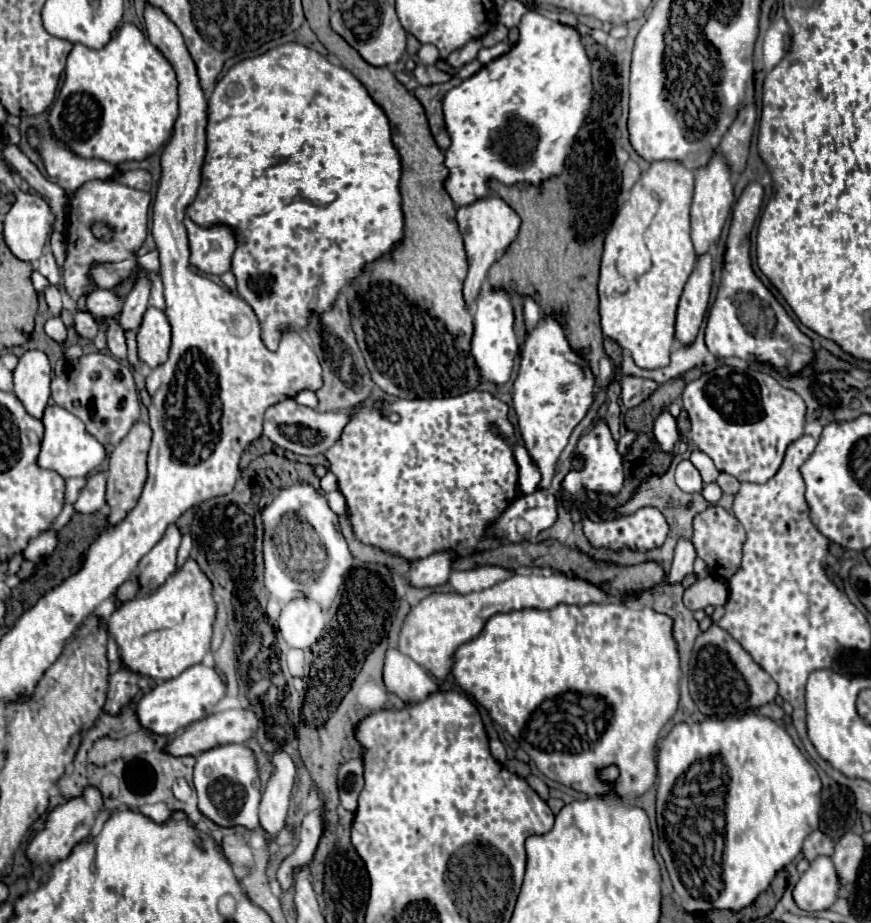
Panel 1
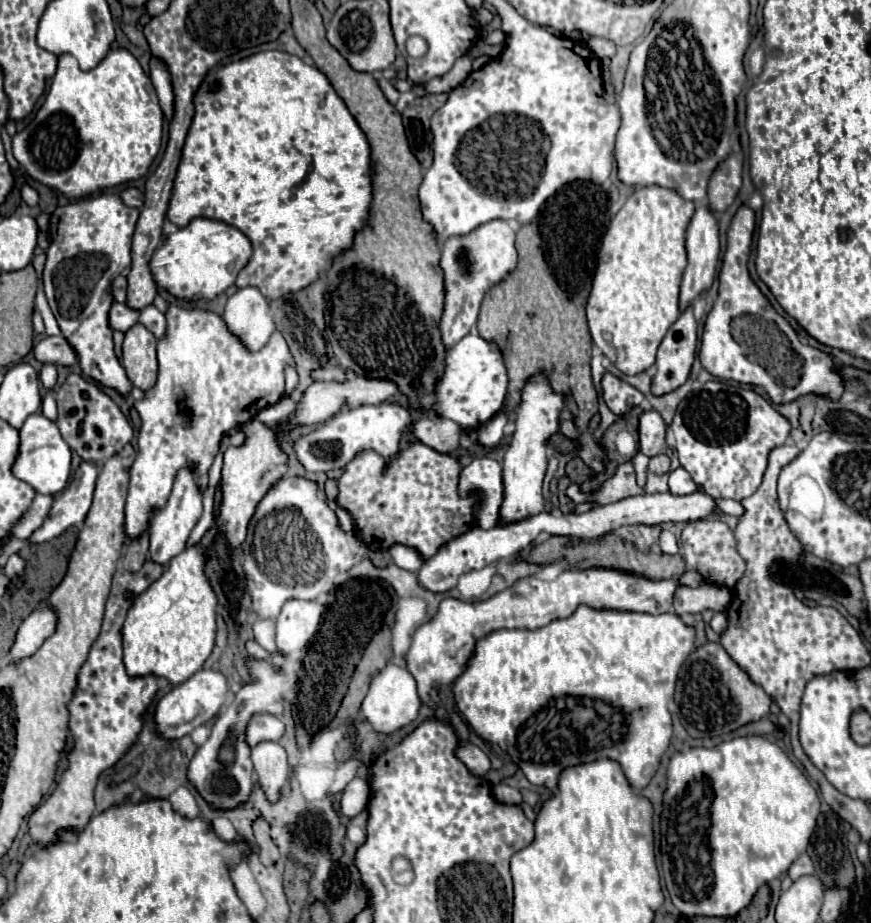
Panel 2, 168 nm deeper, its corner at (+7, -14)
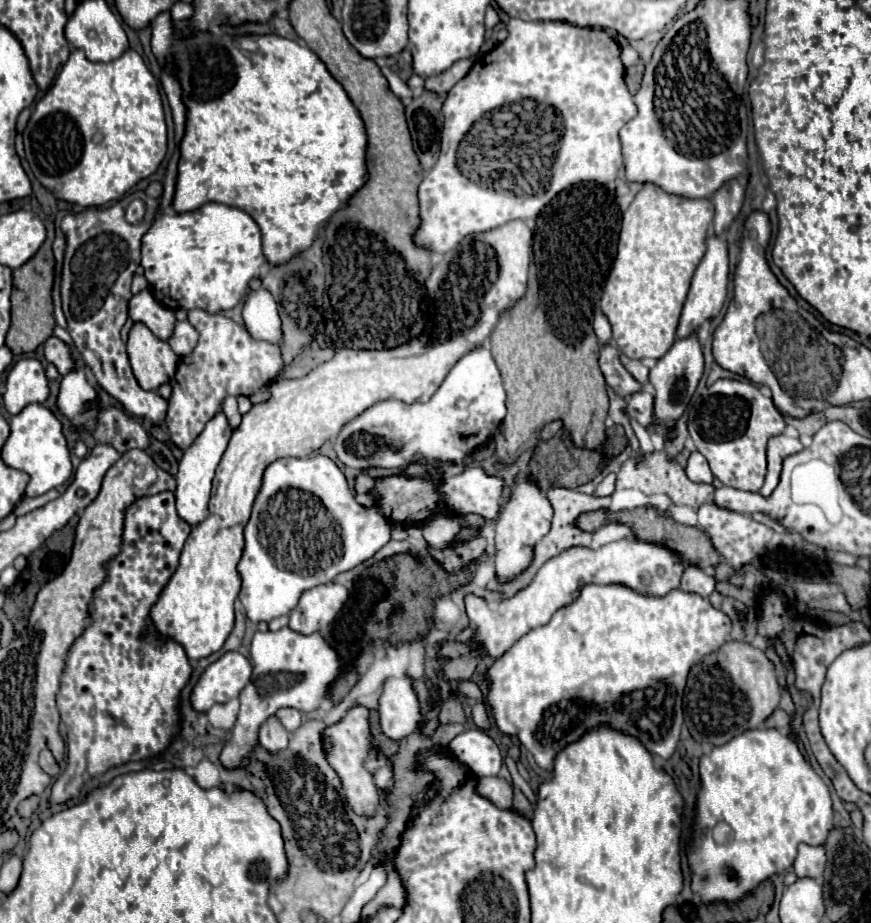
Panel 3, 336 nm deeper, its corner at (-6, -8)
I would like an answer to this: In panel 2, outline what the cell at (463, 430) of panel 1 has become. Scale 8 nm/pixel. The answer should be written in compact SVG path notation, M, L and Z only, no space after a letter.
M413 442L409 444L409 448L393 454L391 458L383 458L381 454L375 454L375 450L363 450L363 454L355 454L355 458L345 466L343 474L337 478L337 504L353 516L355 534L371 550L389 550L395 544L403 544L415 548L421 558L427 560L437 554L443 544L447 544L455 536L461 536L477 522L475 506L481 502L483 496L481 492L461 496L459 474L461 464L455 456L437 452L435 448L423 442Z

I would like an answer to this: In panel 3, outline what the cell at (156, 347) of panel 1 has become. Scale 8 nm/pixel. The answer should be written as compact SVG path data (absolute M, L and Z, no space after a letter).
M136 322L132 326L126 350L138 384L148 392L156 392L176 374L178 356L172 352L170 344L156 338L146 324Z

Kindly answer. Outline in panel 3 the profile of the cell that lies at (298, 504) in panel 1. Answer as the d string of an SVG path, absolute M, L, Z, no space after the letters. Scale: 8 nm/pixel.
M322 454L310 458L280 458L268 464L260 492L252 506L252 516L244 528L244 552L238 564L242 578L240 602L248 620L270 622L278 616L290 614L298 604L302 592L328 584L340 572L352 570L370 556L374 556L390 540L390 522L384 518L378 506L364 508L356 502L354 490L348 486L342 470Z

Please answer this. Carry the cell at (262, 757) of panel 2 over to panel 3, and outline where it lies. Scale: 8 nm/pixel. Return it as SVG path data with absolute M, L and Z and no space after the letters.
M270 716L258 732L258 742L268 750L268 752L280 752L288 746L288 732L284 730L284 726L280 724L280 720L276 720L276 716Z

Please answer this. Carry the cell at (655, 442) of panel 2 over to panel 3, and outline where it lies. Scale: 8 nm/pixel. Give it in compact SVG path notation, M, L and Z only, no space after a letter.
M640 390L636 394L630 396L628 400L628 414L634 416L642 426L650 426L652 424L652 408L654 408L654 396L646 390Z

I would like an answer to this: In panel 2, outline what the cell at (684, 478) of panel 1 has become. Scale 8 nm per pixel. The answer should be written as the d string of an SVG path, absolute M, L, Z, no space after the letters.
M677 468L669 474L669 492L675 496L685 496L685 494L693 494L697 490L697 484L693 482L693 478L689 476L689 472L685 468Z

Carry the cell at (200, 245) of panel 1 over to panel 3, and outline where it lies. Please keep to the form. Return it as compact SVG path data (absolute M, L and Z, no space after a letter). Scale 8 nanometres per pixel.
M208 202L192 212L177 214L171 207L156 216L150 230L142 236L142 268L156 300L170 310L202 308L208 314L232 310L248 292L248 282L260 276L260 268L266 264L260 240L258 224L242 210Z

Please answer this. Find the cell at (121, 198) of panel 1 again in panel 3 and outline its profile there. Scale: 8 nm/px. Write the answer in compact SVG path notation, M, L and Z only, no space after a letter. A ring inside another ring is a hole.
M138 190L136 194L124 196L110 208L88 208L74 216L68 214L62 220L62 232L68 242L62 268L62 308L74 346L92 368L98 384L116 398L128 414L144 418L156 426L164 422L168 402L158 392L146 392L138 386L126 356L126 346L120 340L120 328L128 318L128 300L132 298L130 282L140 262L140 240L152 226L158 212L160 200L148 198ZM134 196L146 202L146 216L136 226L124 220L124 210Z

